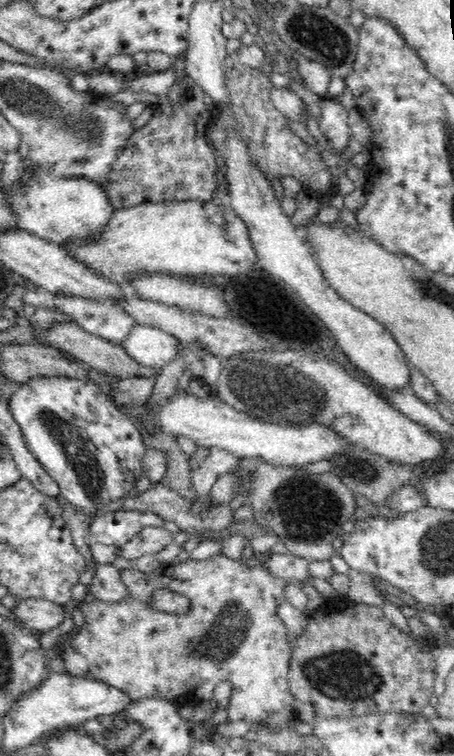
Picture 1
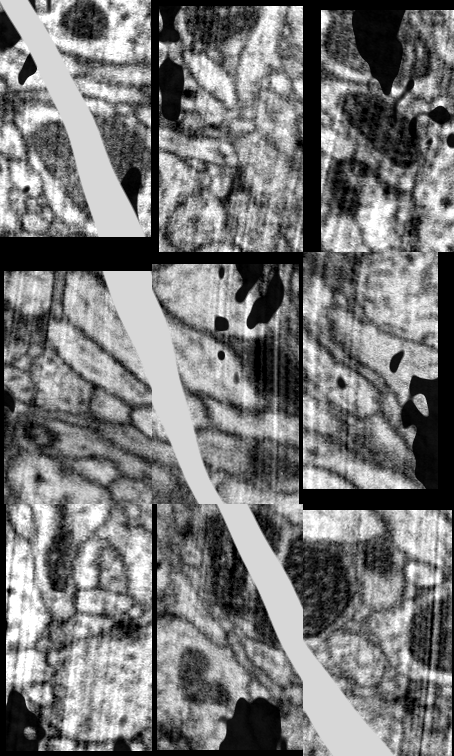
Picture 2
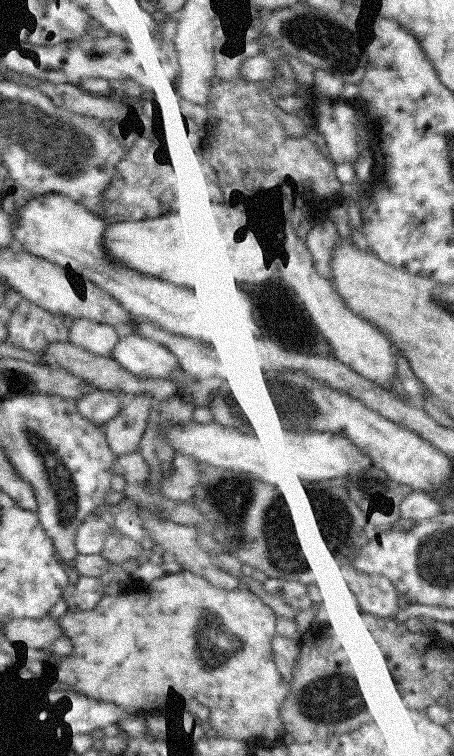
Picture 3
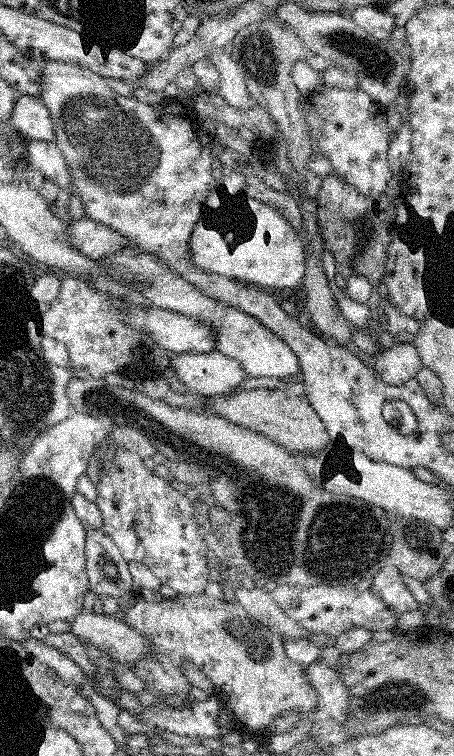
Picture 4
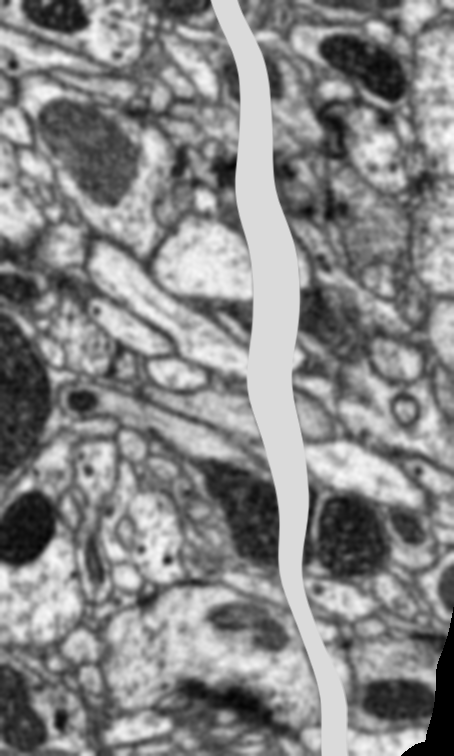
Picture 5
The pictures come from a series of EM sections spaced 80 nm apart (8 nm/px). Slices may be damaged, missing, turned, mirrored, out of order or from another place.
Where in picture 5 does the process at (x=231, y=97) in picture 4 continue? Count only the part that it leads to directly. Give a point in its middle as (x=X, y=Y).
(x=190, y=59)

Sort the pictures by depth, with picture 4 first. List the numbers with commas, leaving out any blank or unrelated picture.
4, 5, 2, 3, 1

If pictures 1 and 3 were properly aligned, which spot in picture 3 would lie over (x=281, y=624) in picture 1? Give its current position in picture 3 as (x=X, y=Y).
(x=267, y=653)

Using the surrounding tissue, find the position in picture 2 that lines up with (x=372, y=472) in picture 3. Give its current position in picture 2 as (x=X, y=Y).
(x=369, y=533)

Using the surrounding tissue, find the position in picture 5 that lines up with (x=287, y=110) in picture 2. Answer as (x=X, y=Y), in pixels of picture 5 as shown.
(x=283, y=72)

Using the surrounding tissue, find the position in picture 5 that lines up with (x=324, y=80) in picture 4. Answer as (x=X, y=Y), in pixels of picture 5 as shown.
(x=336, y=92)

